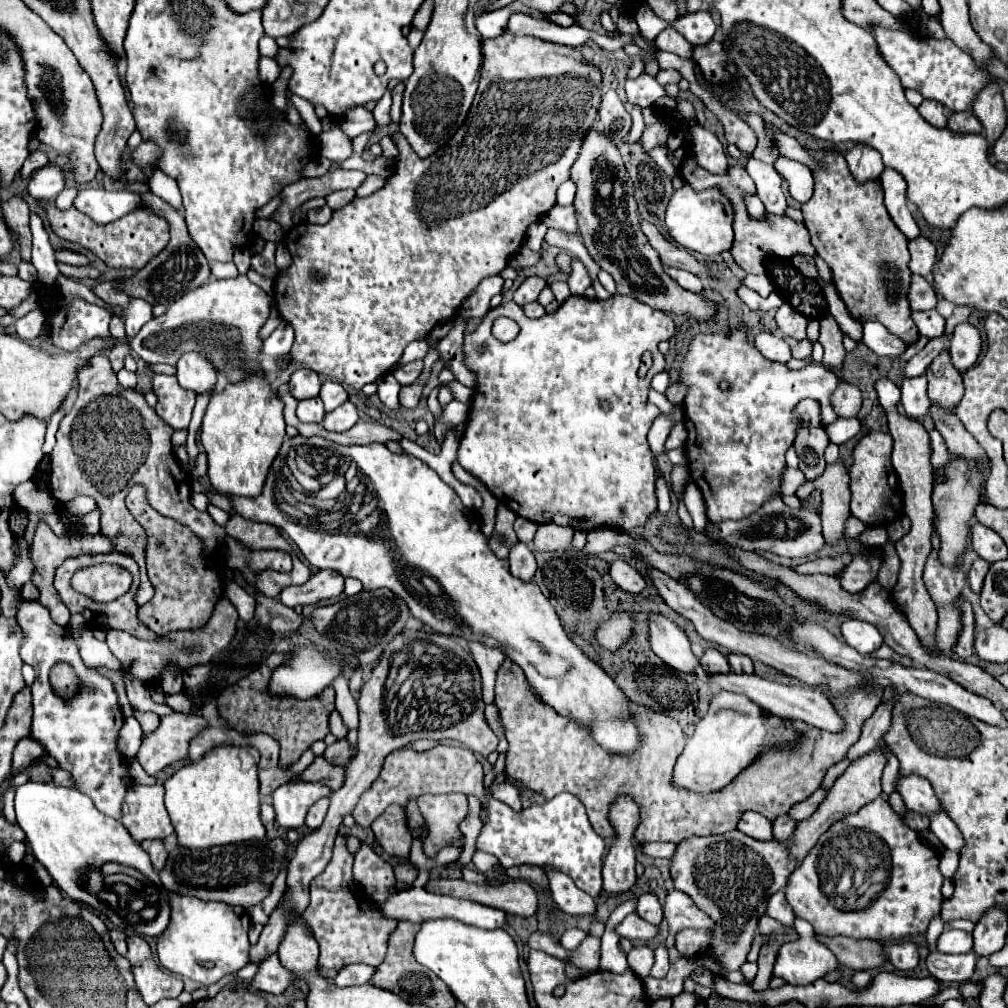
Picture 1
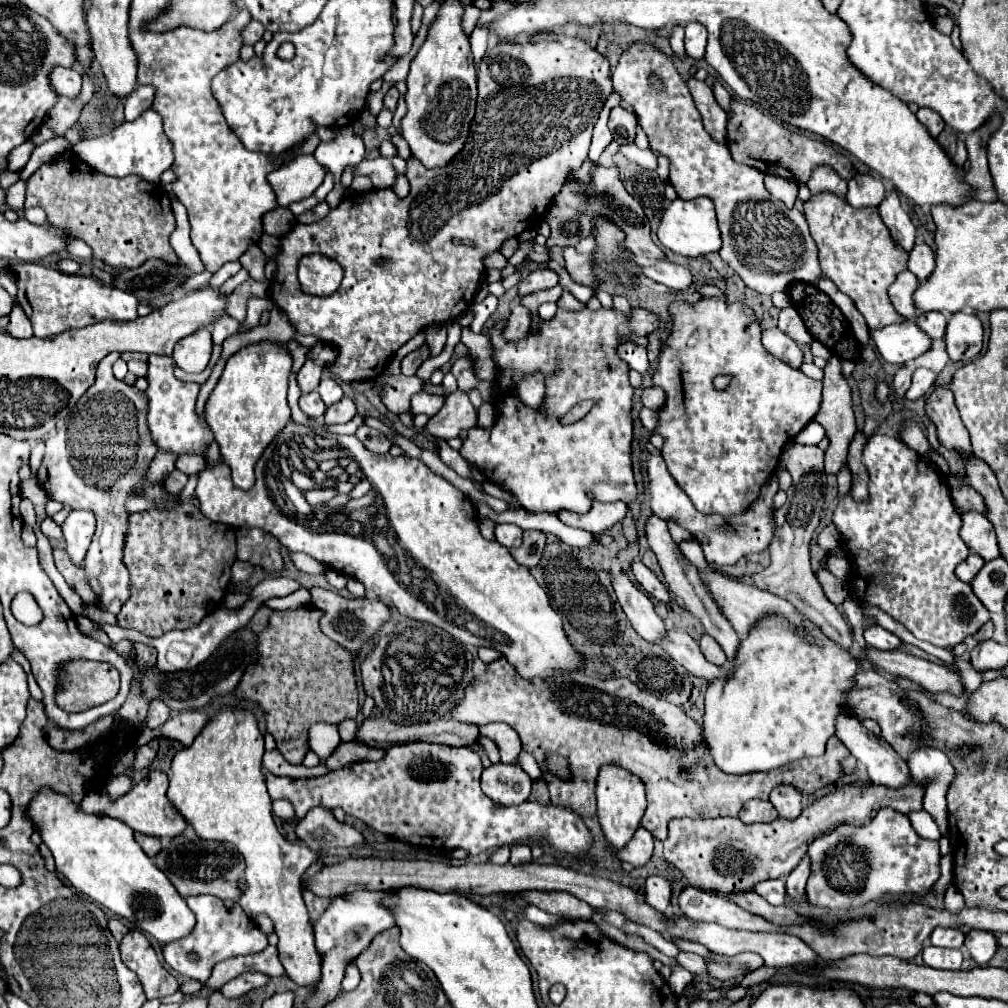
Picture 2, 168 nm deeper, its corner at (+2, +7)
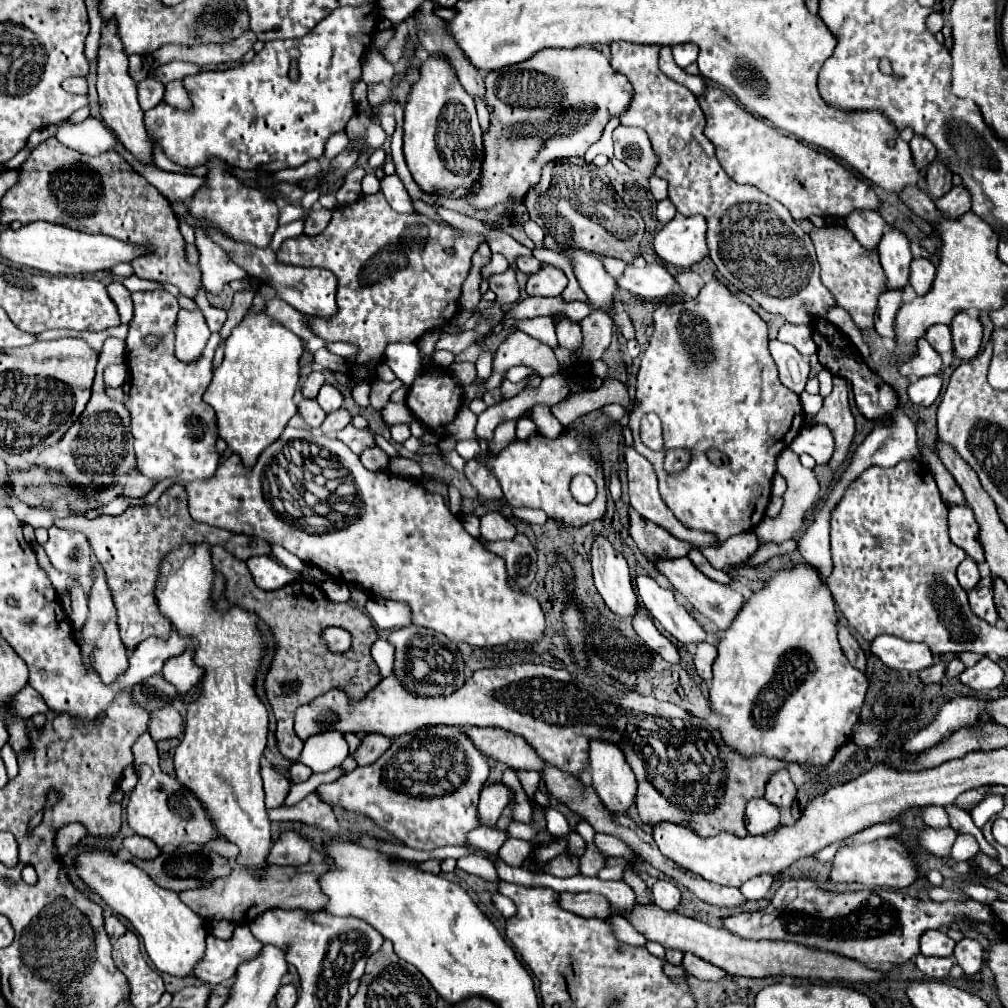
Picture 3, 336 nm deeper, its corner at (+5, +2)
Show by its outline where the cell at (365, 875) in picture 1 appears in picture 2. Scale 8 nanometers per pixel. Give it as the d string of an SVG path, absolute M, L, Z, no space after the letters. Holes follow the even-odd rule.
M311 808L297 824L299 840L311 850L329 850L337 846L357 846L365 842L365 836L349 824L333 818L329 808Z

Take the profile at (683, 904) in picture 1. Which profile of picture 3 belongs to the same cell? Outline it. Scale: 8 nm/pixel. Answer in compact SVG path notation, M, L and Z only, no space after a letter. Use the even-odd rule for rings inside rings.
M812 877L804 879L790 879L782 883L782 887L774 893L772 901L768 903L766 909L754 911L754 913L736 913L732 917L724 919L724 927L740 935L742 939L776 939L782 941L780 937L788 937L788 941L806 945L806 947L816 947L820 951L830 951L838 953L862 963L906 963L914 955L920 953L920 935L926 929L938 929L938 927L948 927L954 921L964 921L972 917L972 921L982 921L982 923L994 923L996 929L1000 929L1000 921L992 913L992 909L986 903L978 901L946 901L946 903L936 903L936 901L920 901L910 895L904 895L902 891L888 891L888 889L862 889L862 891L846 891L846 893L830 893L824 889L816 887L816 881Z

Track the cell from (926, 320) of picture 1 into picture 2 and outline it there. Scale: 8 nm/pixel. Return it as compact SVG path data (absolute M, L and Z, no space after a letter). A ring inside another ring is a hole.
M923 312L915 318L915 324L919 328L923 328L923 332L927 332L927 336L931 338L943 338L945 334L945 326L947 326L947 320L941 312Z

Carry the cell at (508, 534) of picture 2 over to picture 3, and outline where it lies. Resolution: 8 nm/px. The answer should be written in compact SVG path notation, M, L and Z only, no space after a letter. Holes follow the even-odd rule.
M488 511L480 519L482 519L482 537L486 541L500 541L516 535L516 527L512 525L512 521L498 511Z

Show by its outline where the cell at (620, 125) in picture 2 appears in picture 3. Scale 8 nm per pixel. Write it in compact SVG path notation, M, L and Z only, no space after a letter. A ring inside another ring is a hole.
M618 125L614 129L614 157L648 179L654 175L656 153L652 153L652 143L642 129Z

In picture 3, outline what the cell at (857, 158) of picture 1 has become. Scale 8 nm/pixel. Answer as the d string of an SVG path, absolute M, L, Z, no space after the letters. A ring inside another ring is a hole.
M854 211L846 219L846 227L866 251L876 251L880 237L886 231L886 221L880 217L878 211Z

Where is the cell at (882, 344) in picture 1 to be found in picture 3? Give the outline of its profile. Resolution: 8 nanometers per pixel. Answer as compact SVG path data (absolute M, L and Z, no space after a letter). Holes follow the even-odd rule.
M920 339L918 341L918 353L910 361L900 365L898 371L900 371L900 375L910 377L910 379L938 375L942 371L942 359L926 339Z

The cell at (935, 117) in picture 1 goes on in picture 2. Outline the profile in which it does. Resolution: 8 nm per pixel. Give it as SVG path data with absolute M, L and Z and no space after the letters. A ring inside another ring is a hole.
M919 108L919 112L917 112L917 118L919 118L919 122L931 132L931 136L939 136L939 132L943 130L943 118L937 114L937 112L931 112L929 108Z

